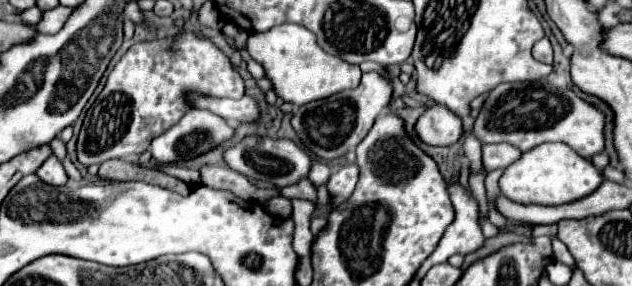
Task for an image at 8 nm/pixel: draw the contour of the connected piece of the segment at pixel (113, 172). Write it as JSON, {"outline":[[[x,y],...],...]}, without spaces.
{"outline":[[[111,159],[107,163],[101,163],[99,175],[109,179],[109,181],[133,181],[133,179],[135,181],[145,181],[145,183],[167,187],[167,189],[177,191],[181,195],[187,195],[187,191],[191,191],[191,187],[177,177],[141,167],[139,163],[129,163],[129,161],[123,161],[123,159]]]}

